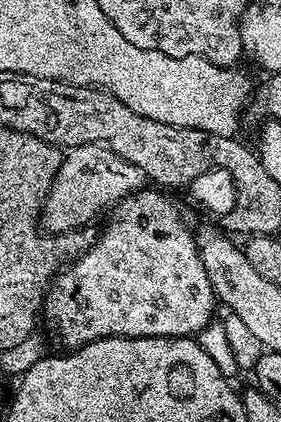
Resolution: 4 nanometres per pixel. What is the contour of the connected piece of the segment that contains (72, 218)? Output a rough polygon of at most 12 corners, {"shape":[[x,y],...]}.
{"shape":[[98,143],[63,156],[42,200],[45,232],[83,228],[144,175]]}

